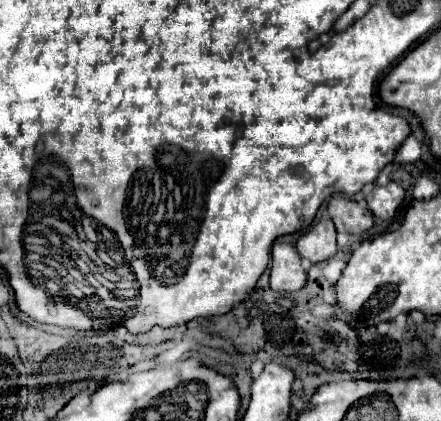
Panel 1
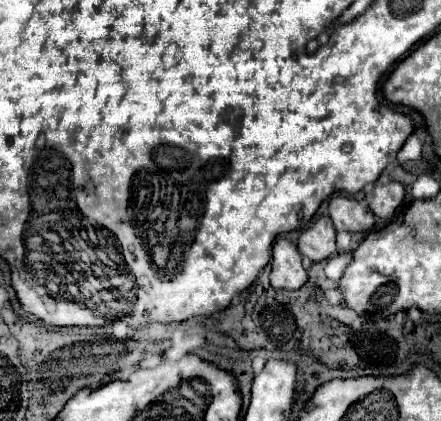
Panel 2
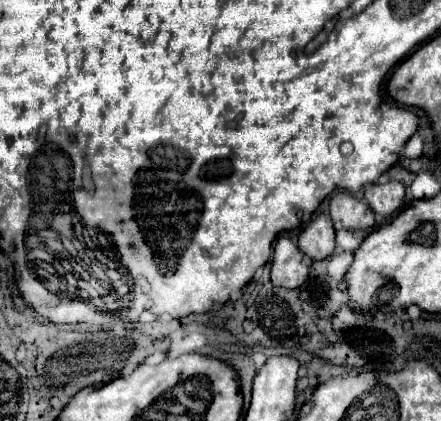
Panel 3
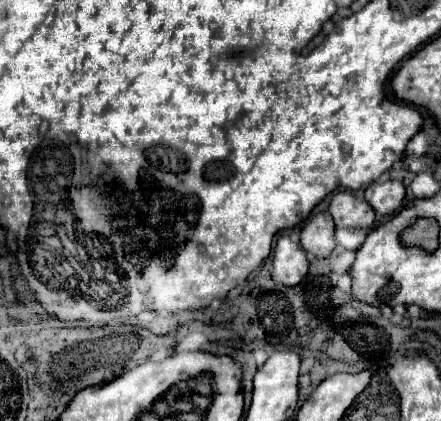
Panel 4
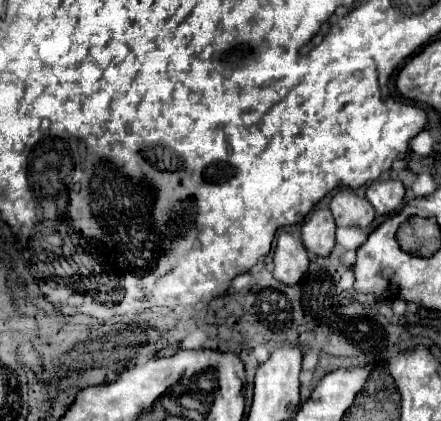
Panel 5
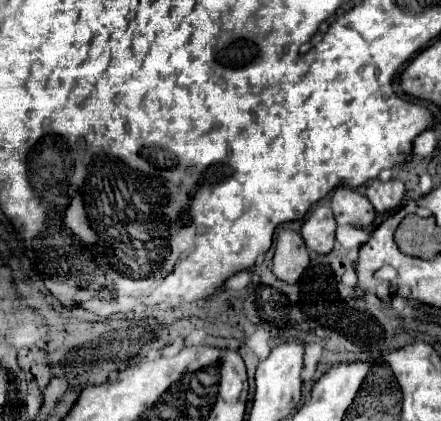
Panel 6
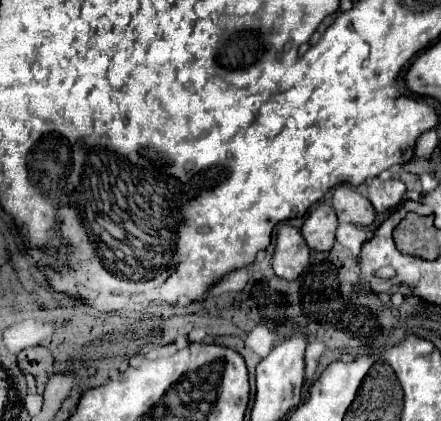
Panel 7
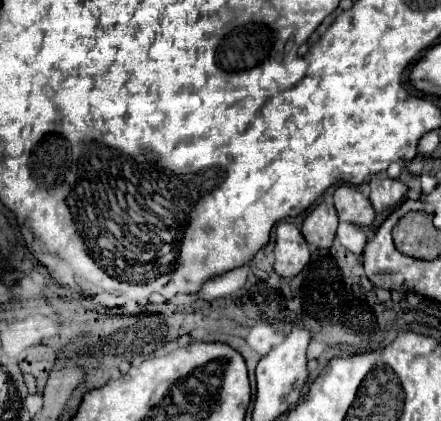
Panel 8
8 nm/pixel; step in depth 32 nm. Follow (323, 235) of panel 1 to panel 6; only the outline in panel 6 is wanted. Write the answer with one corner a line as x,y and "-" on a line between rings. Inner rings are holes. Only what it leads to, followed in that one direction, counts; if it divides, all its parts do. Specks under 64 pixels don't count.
316,206
304,220
300,232
310,250
328,254
334,246
334,232
336,232
336,218
332,208

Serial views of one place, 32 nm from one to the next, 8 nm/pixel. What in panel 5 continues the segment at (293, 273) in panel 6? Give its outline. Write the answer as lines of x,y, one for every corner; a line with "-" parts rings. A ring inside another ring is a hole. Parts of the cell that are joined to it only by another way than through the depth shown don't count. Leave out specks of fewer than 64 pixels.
280,232
274,252
274,278
284,284
296,284
308,270
308,264
308,252
302,240
290,232

